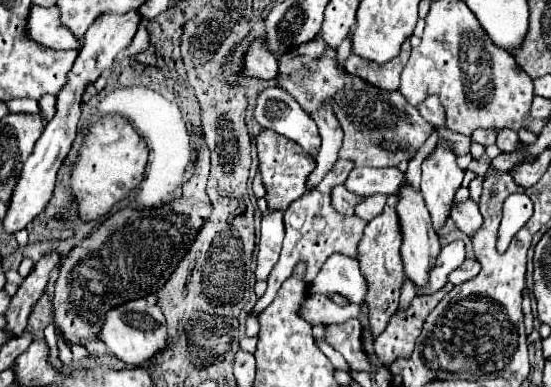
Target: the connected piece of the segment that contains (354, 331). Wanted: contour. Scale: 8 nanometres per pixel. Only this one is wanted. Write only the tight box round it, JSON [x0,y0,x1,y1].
[325,318,371,370]

